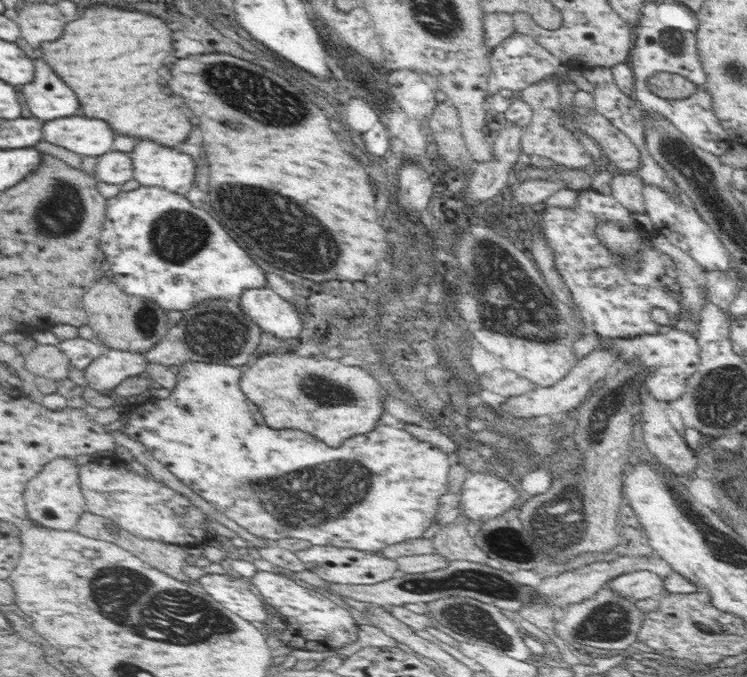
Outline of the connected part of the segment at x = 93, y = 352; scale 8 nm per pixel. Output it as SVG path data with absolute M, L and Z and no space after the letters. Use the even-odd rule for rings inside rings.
M80 337L61 341L58 348L69 359L71 368L80 371L84 371L86 366L90 365L108 350L96 340L84 340L84 338Z

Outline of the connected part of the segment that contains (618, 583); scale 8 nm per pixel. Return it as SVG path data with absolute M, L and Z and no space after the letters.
M637 570L632 574L622 574L608 582L608 588L622 597L636 601L646 598L658 598L666 594L664 578L648 570Z

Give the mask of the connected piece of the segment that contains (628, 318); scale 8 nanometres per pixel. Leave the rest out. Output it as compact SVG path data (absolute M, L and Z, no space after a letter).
M585 189L577 192L576 208L564 208L560 206L550 206L544 210L542 227L547 238L547 245L551 248L555 258L555 269L558 275L562 277L564 285L568 287L574 305L580 311L582 318L582 326L589 332L599 334L606 338L634 338L634 336L642 336L642 334L666 334L670 332L675 325L662 326L656 324L651 316L653 308L664 309L670 318L679 323L679 315L681 308L679 300L675 300L672 287L677 285L677 275L674 261L661 250L652 245L651 237L646 236L644 240L644 248L634 254L634 256L626 256L626 260L621 260L617 254L610 252L598 240L595 228L600 221L614 221L620 223L622 227L632 227L640 233L646 233L639 228L631 218L631 211L622 206L612 195L603 195L593 189Z

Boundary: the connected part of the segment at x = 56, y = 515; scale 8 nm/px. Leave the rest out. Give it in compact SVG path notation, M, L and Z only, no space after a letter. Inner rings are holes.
M53 458L44 468L27 482L23 492L28 519L36 525L44 525L61 531L74 531L80 516L85 511L85 500L78 478L75 459Z

